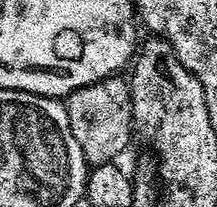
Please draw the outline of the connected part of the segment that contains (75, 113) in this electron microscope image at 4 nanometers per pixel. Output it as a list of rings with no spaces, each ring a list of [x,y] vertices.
[[[124,77],[101,78],[98,82],[87,84],[75,92],[71,92],[64,99],[67,120],[71,128],[71,136],[75,136],[75,144],[83,152],[86,163],[90,167],[107,164],[120,159],[120,154],[129,146],[129,137],[134,137],[133,108],[129,100],[129,84]]]

